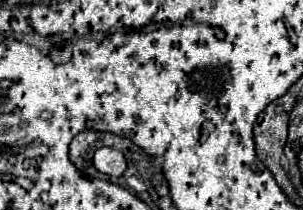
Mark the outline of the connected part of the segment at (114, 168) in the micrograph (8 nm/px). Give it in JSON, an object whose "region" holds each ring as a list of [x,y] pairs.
{"region":[[[100,147],[96,149],[94,153],[94,159],[92,159],[94,167],[104,173],[104,175],[110,175],[110,177],[120,177],[126,169],[126,159],[120,151],[112,149],[112,147]]]}

